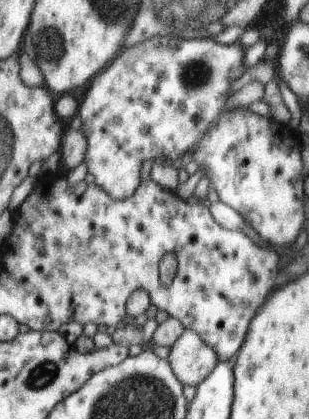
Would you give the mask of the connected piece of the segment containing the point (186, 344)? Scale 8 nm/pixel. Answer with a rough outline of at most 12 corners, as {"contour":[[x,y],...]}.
{"contour":[[186,329],[167,359],[183,385],[197,387],[218,354]]}

